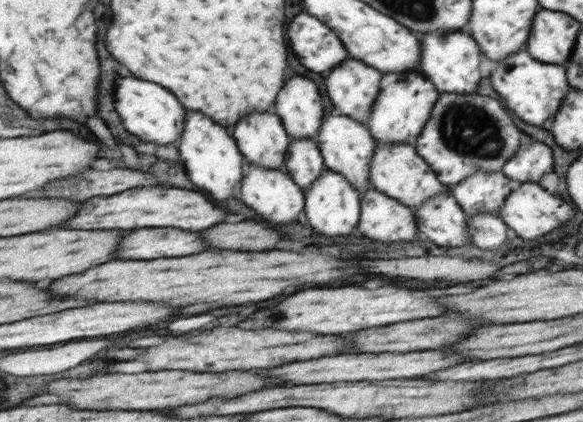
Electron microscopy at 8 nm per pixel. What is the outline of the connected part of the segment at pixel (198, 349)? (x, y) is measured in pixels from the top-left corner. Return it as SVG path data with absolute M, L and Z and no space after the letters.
M214 328L198 334L196 338L166 336L158 346L146 348L136 356L138 362L146 362L146 370L192 370L194 372L226 372L226 370L250 370L272 368L296 360L312 360L320 356L332 356L344 352L344 342L338 336L320 336L312 332L286 332L286 330L238 330L238 328Z

